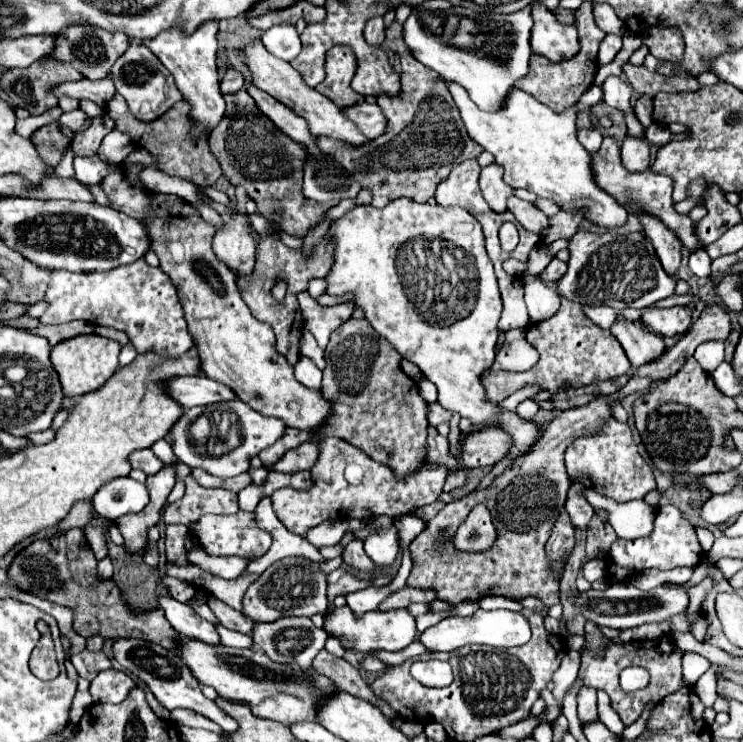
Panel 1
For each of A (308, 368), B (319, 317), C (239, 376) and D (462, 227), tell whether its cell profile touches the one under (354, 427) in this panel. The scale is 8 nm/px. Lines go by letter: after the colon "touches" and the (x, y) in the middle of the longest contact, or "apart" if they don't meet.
A: touches (321, 379)
B: touches (335, 330)
C: touches (332, 410)
D: touches (384, 337)

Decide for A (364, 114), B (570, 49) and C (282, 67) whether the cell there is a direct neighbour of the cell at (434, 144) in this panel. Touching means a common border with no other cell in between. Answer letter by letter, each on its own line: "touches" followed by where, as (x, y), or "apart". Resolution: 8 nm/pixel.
A: touches (386, 124)
B: apart
C: touches (341, 141)

